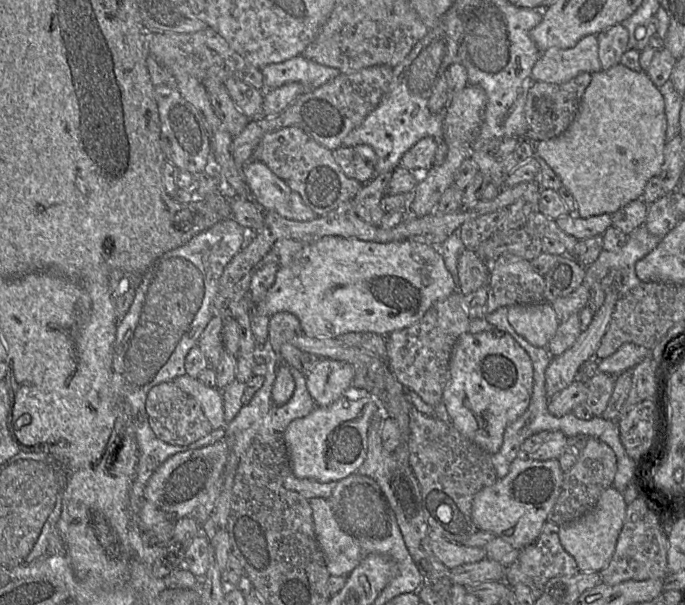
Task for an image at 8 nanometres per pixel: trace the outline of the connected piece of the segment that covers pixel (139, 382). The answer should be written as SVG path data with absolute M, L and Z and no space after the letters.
M228 218L197 234L185 245L163 254L142 276L131 307L118 323L112 361L112 382L116 396L130 410L138 441L138 463L130 491L134 513L140 513L147 481L169 457L190 449L212 445L225 437L226 430L220 428L187 446L167 444L158 439L151 429L145 404L152 387L164 382L173 382L177 377L186 375L185 358L197 345L199 337L214 316L214 301L218 294L219 279L227 264L246 245L246 237L246 230L234 219Z

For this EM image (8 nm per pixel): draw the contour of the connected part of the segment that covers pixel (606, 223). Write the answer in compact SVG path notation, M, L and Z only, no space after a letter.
M608 213L582 218L577 214L566 214L555 219L558 227L578 241L596 235L603 235L612 226L612 217Z

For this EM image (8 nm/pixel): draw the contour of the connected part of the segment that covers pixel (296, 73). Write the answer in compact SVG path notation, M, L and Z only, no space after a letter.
M300 55L281 63L269 64L262 68L262 73L265 90L274 90L287 83L298 82L305 91L311 91L332 80L340 71Z

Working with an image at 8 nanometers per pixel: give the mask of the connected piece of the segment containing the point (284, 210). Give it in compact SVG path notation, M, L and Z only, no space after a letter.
M250 160L243 166L242 173L252 200L265 213L275 211L284 218L302 222L317 217L301 196L266 164Z

